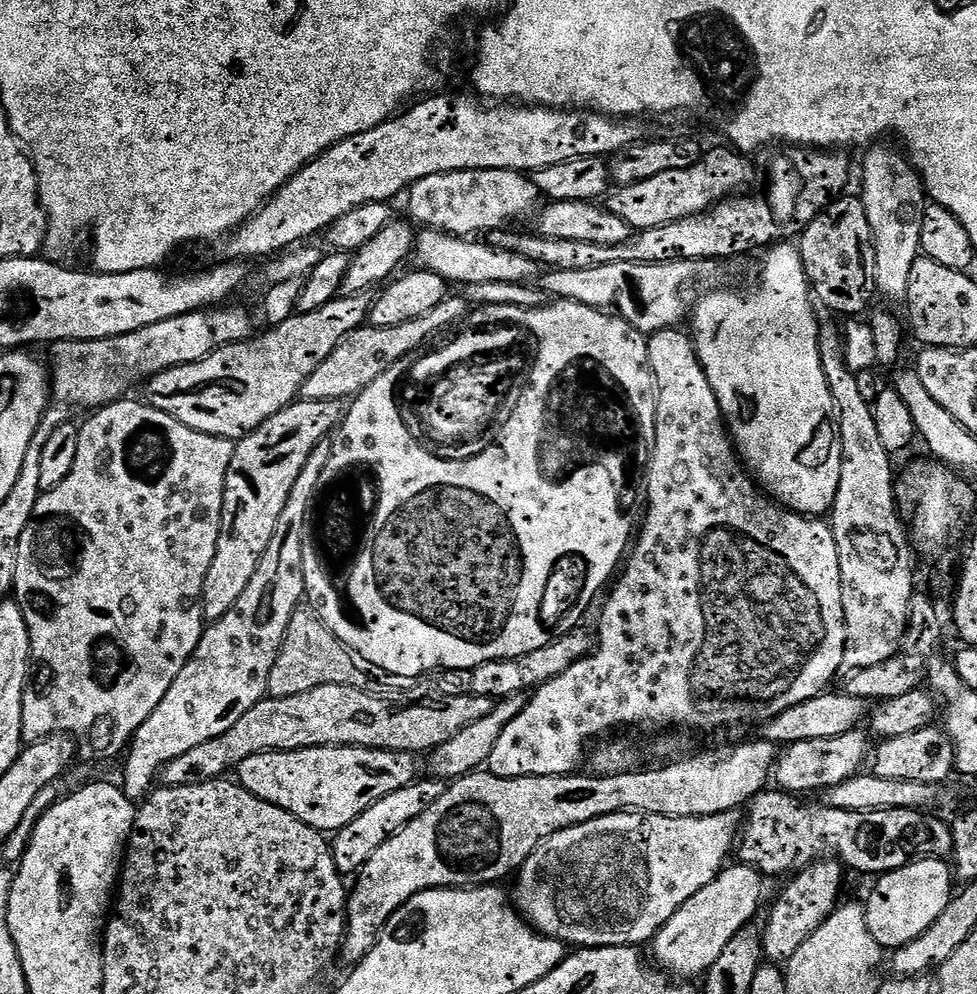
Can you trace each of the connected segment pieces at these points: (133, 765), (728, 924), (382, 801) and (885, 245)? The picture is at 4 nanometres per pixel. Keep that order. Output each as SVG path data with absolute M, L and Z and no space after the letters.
M327 443L318 445L314 454L306 458L306 466L302 466L302 474L298 474L298 482L294 482L294 490L290 490L290 498L286 498L286 506L278 518L278 526L274 526L274 538L270 538L270 546L258 562L258 570L254 578L250 578L250 586L234 602L234 610L220 620L211 621L205 627L204 637L198 642L194 654L186 662L182 674L174 678L170 690L166 690L166 698L158 702L158 710L142 722L142 726L132 737L127 749L128 761L124 764L124 781L122 787L126 795L134 802L140 802L153 791L160 772L174 758L186 754L186 750L194 750L194 746L202 746L210 738L218 738L246 714L260 700L268 696L270 670L274 670L274 662L280 653L286 630L290 626L290 618L301 607L306 596L306 577L302 562L302 538L310 524L314 489L318 486L318 477L322 475L322 466L330 462L330 447Z
M732 863L721 868L714 882L710 882L710 886L702 886L702 890L685 902L678 914L674 914L674 918L670 918L670 922L666 922L666 926L662 926L652 937L651 959L665 973L676 978L703 977L708 968L714 966L718 954L722 954L724 947L730 943L730 938L757 919L756 911L764 896L765 881L748 864Z
M417 778L411 784L402 786L402 790L394 790L394 794L386 794L386 798L378 798L374 806L362 810L362 814L358 814L354 822L350 822L341 832L331 837L332 857L341 876L348 878L359 873L364 863L370 858L370 854L374 854L374 850L378 850L378 846L382 846L384 840L389 840L391 836L398 834L402 826L414 822L414 818L418 818L422 810L430 810L430 806L434 806L434 802L442 798L446 787L445 781L435 778L427 779Z
M877 142L863 153L864 185L858 189L860 201L866 206L870 230L874 234L874 278L876 291L888 300L907 301L910 270L920 255L922 218L926 207L926 193L911 160L899 147L887 148Z

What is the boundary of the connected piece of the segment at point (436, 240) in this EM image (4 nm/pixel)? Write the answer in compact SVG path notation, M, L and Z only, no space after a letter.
M421 229L414 238L414 260L423 271L438 273L452 284L482 284L483 282L525 283L537 277L540 266L532 259L522 258L512 251L502 251L481 241L443 233L439 229Z

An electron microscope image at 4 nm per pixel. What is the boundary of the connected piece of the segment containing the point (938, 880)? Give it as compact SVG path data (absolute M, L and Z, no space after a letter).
M918 858L913 864L907 864L893 872L883 873L877 880L880 881L873 886L872 893L869 894L864 904L864 913L866 926L870 934L874 934L874 942L878 942L885 950L895 950L903 944L914 942L914 938L926 934L926 930L930 930L930 926L938 922L942 910L946 910L946 906L952 901L954 895L953 869L940 858Z

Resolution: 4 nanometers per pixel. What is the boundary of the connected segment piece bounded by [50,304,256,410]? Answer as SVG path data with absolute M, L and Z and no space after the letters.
M217 306L215 308L204 309L202 311L194 311L190 314L178 315L177 318L168 318L163 322L146 326L146 328L140 328L134 332L119 335L114 338L106 338L105 340L57 340L51 345L50 351L52 351L52 364L50 360L50 392L53 397L56 396L61 405L71 406L76 408L88 408L87 410L99 410L104 407L105 404L112 404L116 400L123 399L129 392L127 392L134 384L139 380L145 381L151 379L162 371L162 369L170 369L178 365L188 365L190 362L200 361L202 358L210 355L213 350L218 348L224 348L227 344L237 344L238 341L249 340L255 335L256 329L254 329L254 320L248 309L242 306Z

